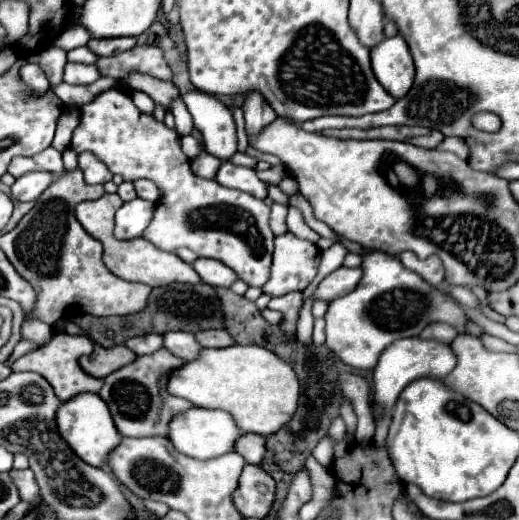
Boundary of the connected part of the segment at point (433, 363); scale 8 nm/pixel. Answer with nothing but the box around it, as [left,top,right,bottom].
[372,338,456,442]

